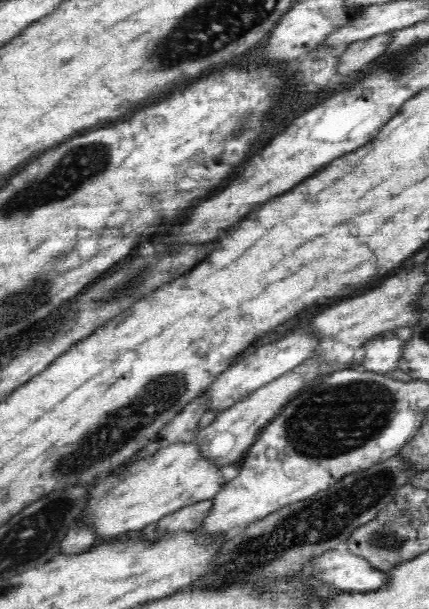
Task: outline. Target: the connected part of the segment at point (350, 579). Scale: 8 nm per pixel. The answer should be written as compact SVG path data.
M337 548L324 552L314 558L313 577L326 584L334 584L344 592L373 592L387 584L387 572L375 569L371 564L361 558L347 552L343 548Z

